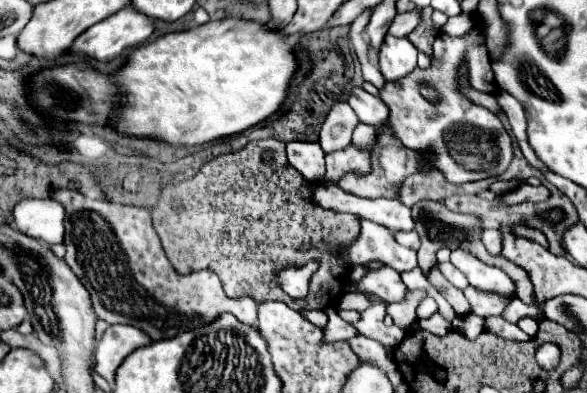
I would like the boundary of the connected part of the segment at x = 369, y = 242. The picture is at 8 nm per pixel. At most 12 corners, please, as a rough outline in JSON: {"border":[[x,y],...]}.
{"border":[[362,220],[360,236],[342,248],[348,264],[380,260],[398,272],[416,266],[414,250],[392,230]]}

